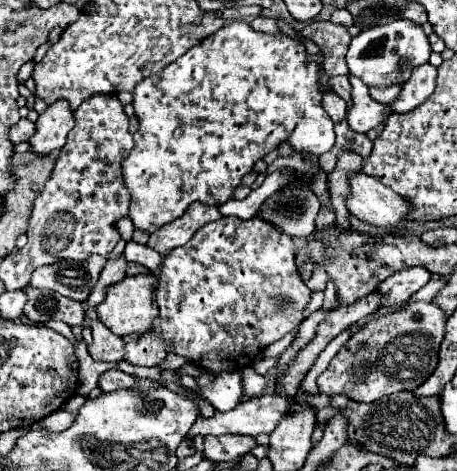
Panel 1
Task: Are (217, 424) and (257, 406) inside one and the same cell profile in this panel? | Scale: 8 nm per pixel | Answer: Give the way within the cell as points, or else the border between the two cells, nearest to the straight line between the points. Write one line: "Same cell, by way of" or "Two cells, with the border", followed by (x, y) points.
Same cell, by way of (241, 420)

